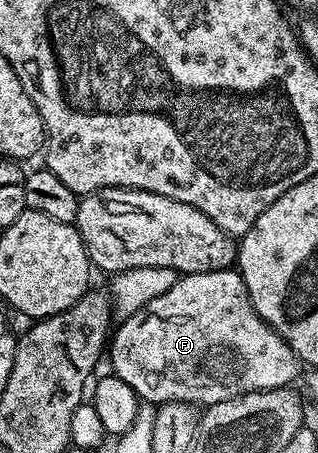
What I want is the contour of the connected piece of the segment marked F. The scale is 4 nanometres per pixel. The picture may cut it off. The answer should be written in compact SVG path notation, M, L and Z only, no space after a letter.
M237 269L201 270L198 274L181 275L178 282L172 284L172 288L168 288L168 292L164 292L160 296L148 300L145 306L137 307L133 312L127 314L130 315L123 320L122 327L120 327L119 330L117 327L117 329L113 331L112 337L108 342L108 351L110 350L110 366L114 369L111 370L113 377L124 380L124 384L131 386L134 393L138 395L143 403L193 404L195 407L199 406L198 408L205 408L220 404L224 400L232 400L236 396L247 394L248 392L256 392L257 390L276 390L287 387L290 384L288 382L292 381L298 374L298 366L300 367L298 355L295 354L293 348L254 311L254 306L251 304L248 295L246 295L246 285L244 284L244 280Z

